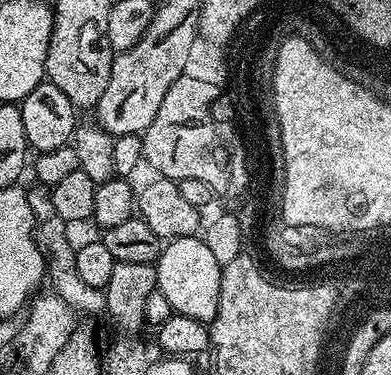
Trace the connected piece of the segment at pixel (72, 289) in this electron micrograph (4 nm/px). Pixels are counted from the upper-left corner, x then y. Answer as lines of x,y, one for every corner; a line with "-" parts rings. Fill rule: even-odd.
34,186
28,188
29,204
33,210
33,236
37,242
37,247
41,250
42,257
47,260
47,279
48,282
53,282
52,290
67,303
74,313
82,311
85,314
83,316
93,317
89,315
104,312
106,310
104,290
84,283
73,264
75,247
74,244
69,244
70,224
65,223
63,217
59,217
59,213
55,213
52,194
44,186

